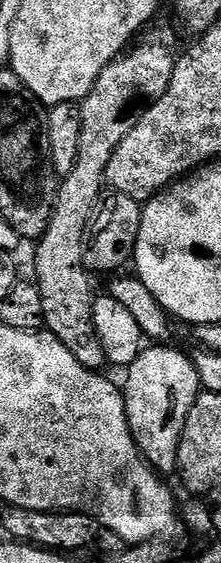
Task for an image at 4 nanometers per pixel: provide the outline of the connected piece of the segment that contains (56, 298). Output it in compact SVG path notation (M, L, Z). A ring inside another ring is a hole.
M143 42L132 45L122 56L108 64L97 76L93 88L87 93L79 106L79 123L81 124L81 140L77 148L77 164L73 164L73 172L65 176L59 183L59 191L55 193L53 212L49 220L49 228L34 243L35 275L34 281L41 292L41 308L45 308L43 325L81 364L86 370L102 371L108 365L105 352L101 348L101 340L97 340L97 328L93 328L93 304L95 298L91 294L91 278L87 266L83 263L83 236L87 232L87 223L94 214L96 205L104 193L107 180L107 165L117 152L117 144L129 136L129 132L137 124L137 120L154 102L161 100L169 88L171 74L175 71L176 59L159 42Z

